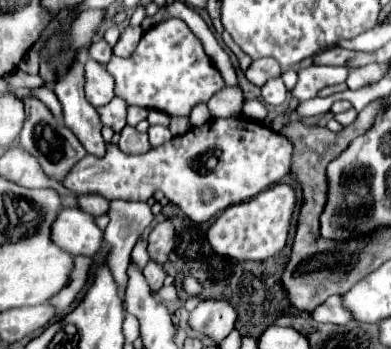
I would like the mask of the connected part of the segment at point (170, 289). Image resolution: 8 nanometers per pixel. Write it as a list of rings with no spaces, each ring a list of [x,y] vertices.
[[[174,284],[172,285],[164,285],[160,291],[158,291],[155,295],[156,299],[160,302],[170,302],[177,299],[177,288]]]

